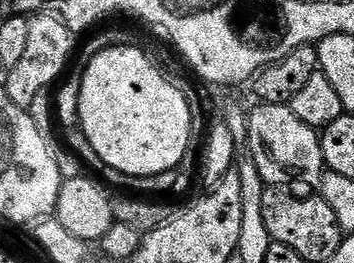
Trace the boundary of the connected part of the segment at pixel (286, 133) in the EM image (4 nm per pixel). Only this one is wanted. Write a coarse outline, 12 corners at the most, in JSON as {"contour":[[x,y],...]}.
{"contour":[[287,105],[247,114],[265,186],[319,190],[321,134]]}

